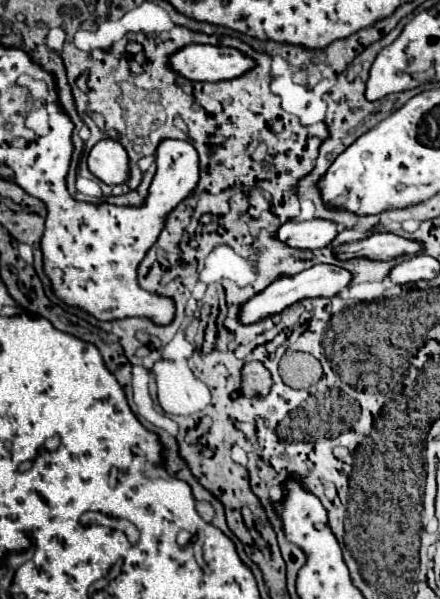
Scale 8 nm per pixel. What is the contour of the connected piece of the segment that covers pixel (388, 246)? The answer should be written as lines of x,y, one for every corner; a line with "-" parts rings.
374,233
362,241
354,241
342,247
336,247
338,257
368,257
368,259
398,259
404,255
416,255
424,251
422,241
406,239
394,233

